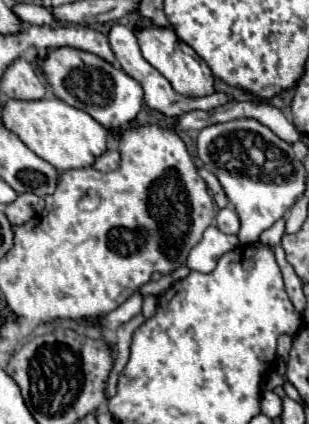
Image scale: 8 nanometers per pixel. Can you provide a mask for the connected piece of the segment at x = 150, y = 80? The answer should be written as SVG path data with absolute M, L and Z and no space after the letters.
M121 24L113 26L111 32L109 32L109 42L111 42L111 50L113 50L115 58L117 58L119 64L121 64L121 70L141 84L141 88L143 88L143 92L145 92L145 102L147 102L147 106L153 108L153 110L157 110L159 114L163 114L163 116L167 116L167 118L175 118L175 116L181 116L181 114L191 112L191 110L211 112L211 108L217 108L219 104L227 104L229 98L227 98L227 94L223 94L223 92L215 92L215 94L205 96L205 98L187 98L187 96L177 94L177 92L171 88L169 80L167 80L165 76L161 76L161 74L141 56L137 38L135 38L135 34L133 34L129 28L125 28L125 26L121 26Z

